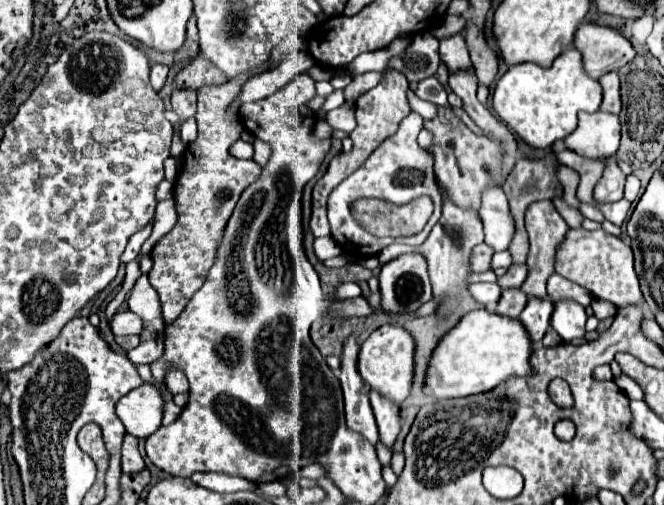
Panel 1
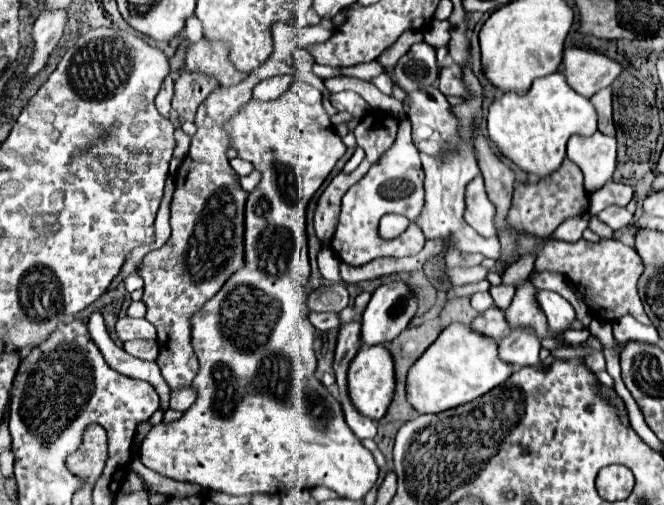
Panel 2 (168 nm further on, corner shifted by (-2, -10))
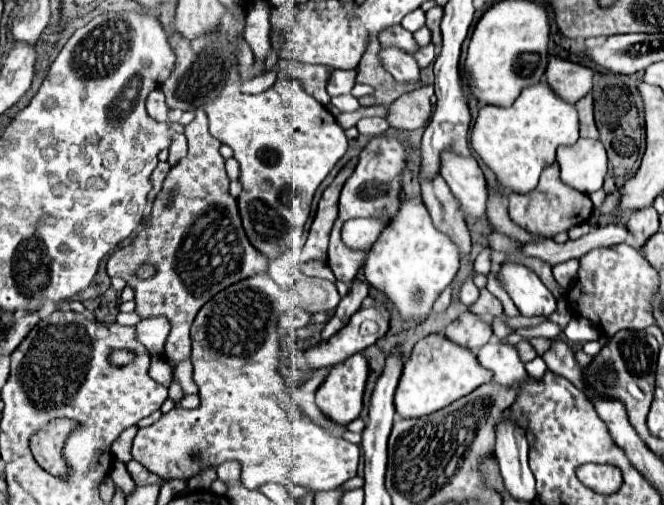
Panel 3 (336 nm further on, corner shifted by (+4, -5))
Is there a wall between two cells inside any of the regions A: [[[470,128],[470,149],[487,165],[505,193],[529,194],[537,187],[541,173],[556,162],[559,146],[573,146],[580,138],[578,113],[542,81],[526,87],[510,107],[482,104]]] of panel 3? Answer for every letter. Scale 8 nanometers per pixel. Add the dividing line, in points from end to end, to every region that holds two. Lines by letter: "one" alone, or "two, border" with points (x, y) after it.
A: one

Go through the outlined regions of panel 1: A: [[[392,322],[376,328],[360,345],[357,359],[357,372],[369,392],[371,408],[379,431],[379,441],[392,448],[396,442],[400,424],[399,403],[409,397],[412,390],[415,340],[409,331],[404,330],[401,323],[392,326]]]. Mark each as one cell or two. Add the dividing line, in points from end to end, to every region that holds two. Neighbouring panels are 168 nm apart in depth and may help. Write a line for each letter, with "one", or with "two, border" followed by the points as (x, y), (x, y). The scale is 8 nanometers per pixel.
A: two, border (368, 390), (374, 389), (380, 395), (398, 403)

